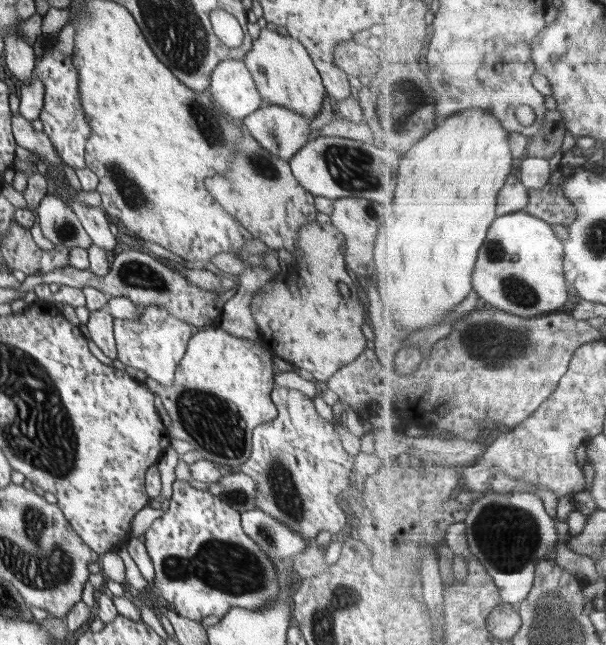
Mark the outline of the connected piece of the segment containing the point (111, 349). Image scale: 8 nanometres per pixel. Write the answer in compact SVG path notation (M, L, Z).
M106 308L91 312L86 327L90 340L110 359L116 360L117 346L113 334L113 316Z

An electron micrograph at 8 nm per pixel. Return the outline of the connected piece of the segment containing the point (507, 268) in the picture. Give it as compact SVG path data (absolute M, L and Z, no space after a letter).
M528 210L499 215L480 253L475 290L486 302L520 316L561 310L574 293L570 292L566 260L567 241L558 236L551 222Z

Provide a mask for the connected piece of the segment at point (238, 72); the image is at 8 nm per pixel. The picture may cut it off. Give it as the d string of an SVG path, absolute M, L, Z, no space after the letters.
M228 59L217 64L207 92L230 119L242 119L263 106L260 91L243 60Z

